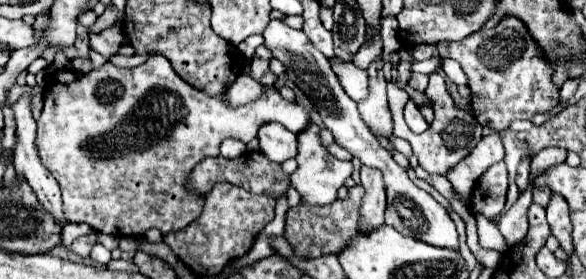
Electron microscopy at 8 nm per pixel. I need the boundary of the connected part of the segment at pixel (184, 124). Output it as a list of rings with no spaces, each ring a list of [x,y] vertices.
[[[153,53],[147,63],[133,69],[103,65],[85,75],[55,73],[45,93],[43,113],[37,119],[37,149],[43,165],[61,187],[69,221],[87,223],[99,233],[139,237],[151,227],[169,233],[195,221],[203,209],[203,197],[183,187],[193,167],[205,157],[217,157],[223,139],[233,137],[249,143],[265,123],[281,123],[297,135],[311,125],[311,115],[301,103],[283,99],[275,87],[265,87],[263,95],[247,105],[231,107],[225,93],[209,97],[183,81],[167,57]]]

